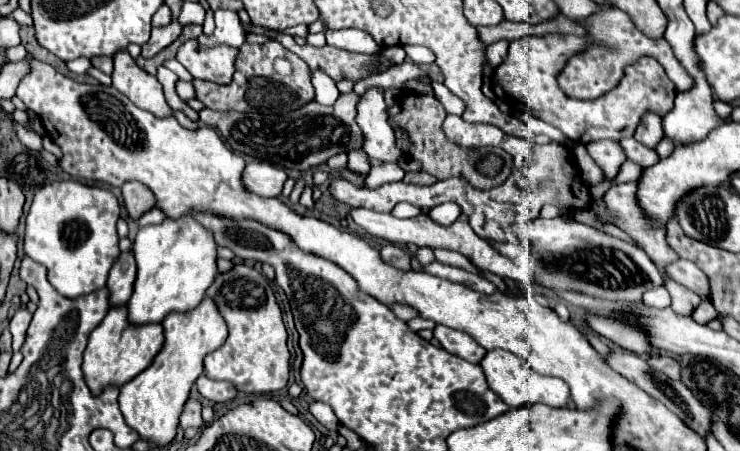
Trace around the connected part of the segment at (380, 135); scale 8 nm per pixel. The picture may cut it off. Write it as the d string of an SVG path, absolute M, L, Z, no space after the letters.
M371 86L357 102L355 122L363 132L363 150L375 160L397 160L401 150L395 146L395 134L387 124L385 88Z

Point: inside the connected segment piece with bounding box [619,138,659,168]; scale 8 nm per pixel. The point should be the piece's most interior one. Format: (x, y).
(634, 151)

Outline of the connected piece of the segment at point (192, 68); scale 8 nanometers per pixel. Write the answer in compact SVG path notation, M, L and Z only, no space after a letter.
M191 38L180 46L176 58L193 74L193 78L215 84L229 84L235 74L237 54L239 48L227 44L205 48L195 38Z

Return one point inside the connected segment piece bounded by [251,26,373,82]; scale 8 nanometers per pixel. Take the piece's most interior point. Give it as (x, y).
(337, 63)

